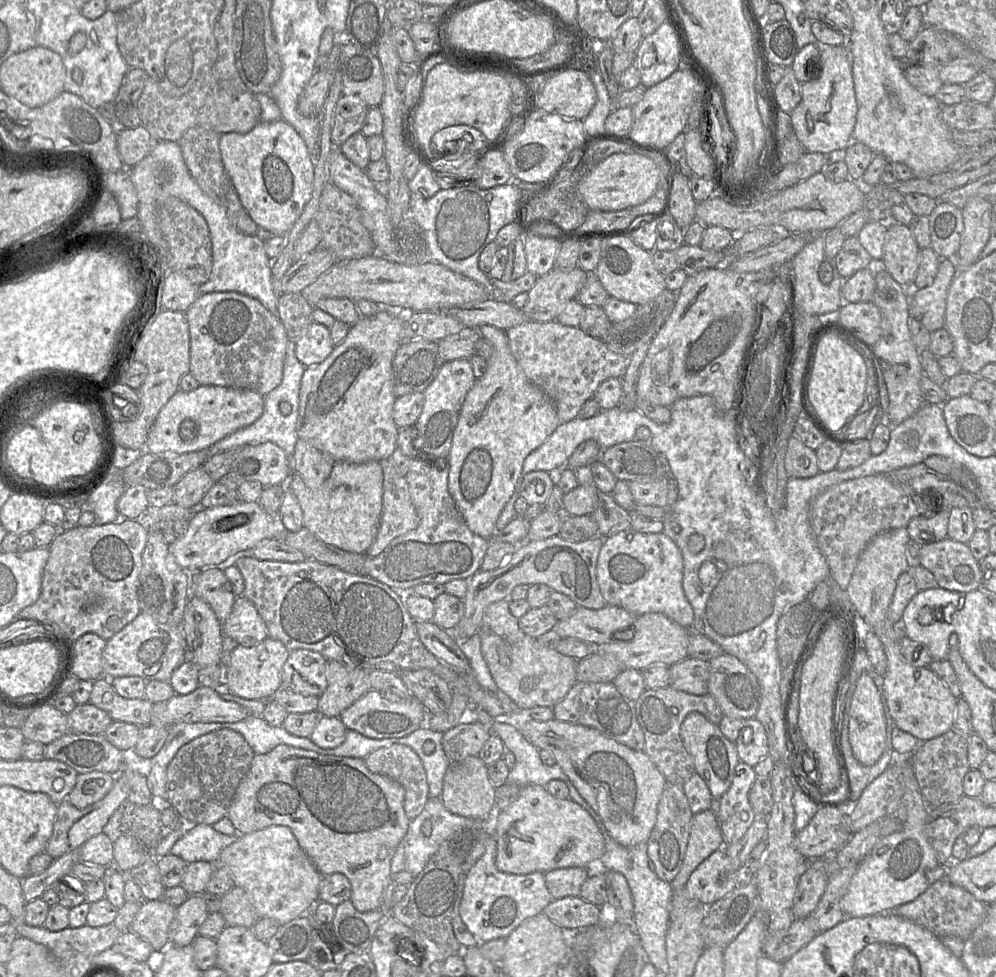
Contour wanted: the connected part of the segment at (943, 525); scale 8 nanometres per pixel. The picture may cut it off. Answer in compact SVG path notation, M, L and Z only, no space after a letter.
M942 511L933 517L914 517L907 525L911 540L921 546L939 542L948 537L948 522L951 511Z

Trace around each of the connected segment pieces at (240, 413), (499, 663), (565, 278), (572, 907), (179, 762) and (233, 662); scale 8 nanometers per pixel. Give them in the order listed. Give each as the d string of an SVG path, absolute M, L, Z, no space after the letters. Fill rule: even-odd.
M200 385L190 392L179 389L158 413L148 433L145 449L155 454L200 451L251 425L263 410L264 396L253 390L218 385Z
M509 600L491 603L484 612L478 629L481 650L499 690L524 711L534 707L553 708L569 692L576 681L579 660L560 654L556 649L540 645L526 635L509 608Z
M578 266L570 271L554 267L538 277L528 292L529 299L522 311L528 320L542 323L555 321L566 304L575 299L587 278L588 273Z
M581 896L554 899L543 913L564 930L578 930L599 924L602 909Z
M221 729L196 738L184 745L168 766L167 805L187 823L215 824L227 817L255 755L245 738L233 730Z
M271 638L252 647L235 646L230 654L226 672L226 691L247 700L268 700L283 687L283 666L290 651L285 645Z

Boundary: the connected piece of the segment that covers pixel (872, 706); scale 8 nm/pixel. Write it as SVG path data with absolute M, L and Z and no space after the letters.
M862 674L856 682L848 715L848 738L854 757L862 765L875 764L885 748L886 720L880 693L868 674Z

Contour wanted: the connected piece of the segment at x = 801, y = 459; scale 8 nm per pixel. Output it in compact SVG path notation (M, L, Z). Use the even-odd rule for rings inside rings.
M794 432L788 439L784 467L788 478L810 478L820 472L816 451L803 444Z

